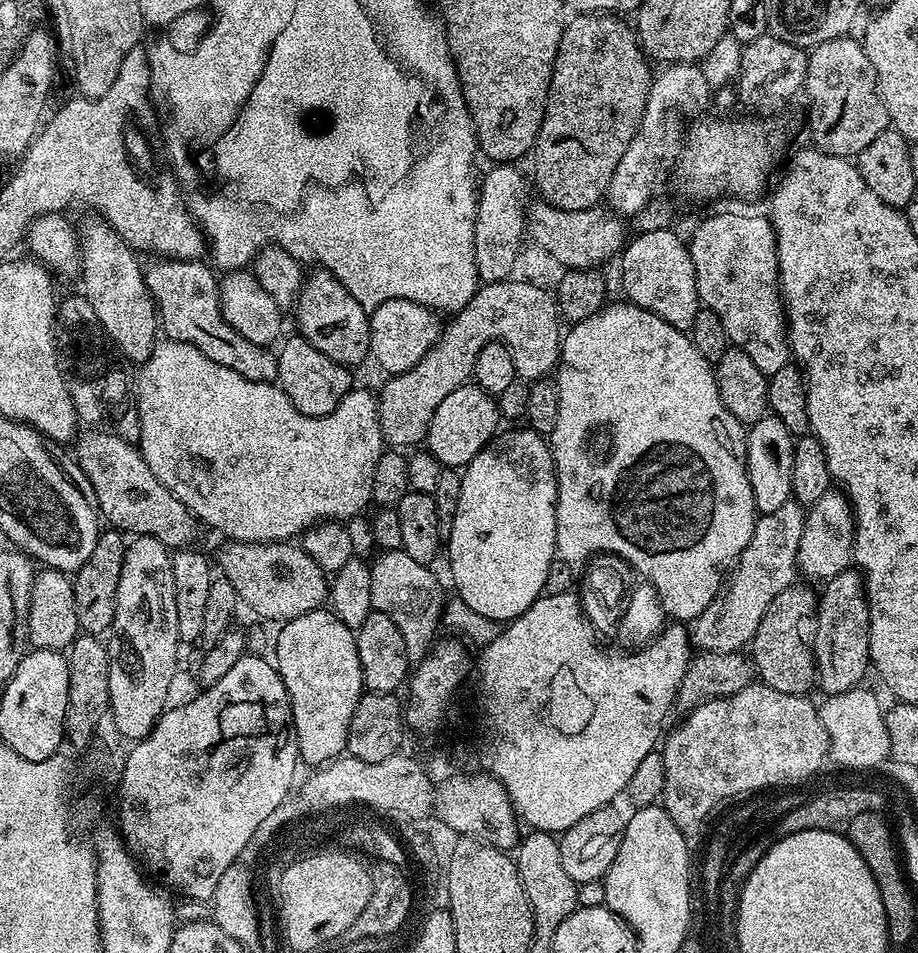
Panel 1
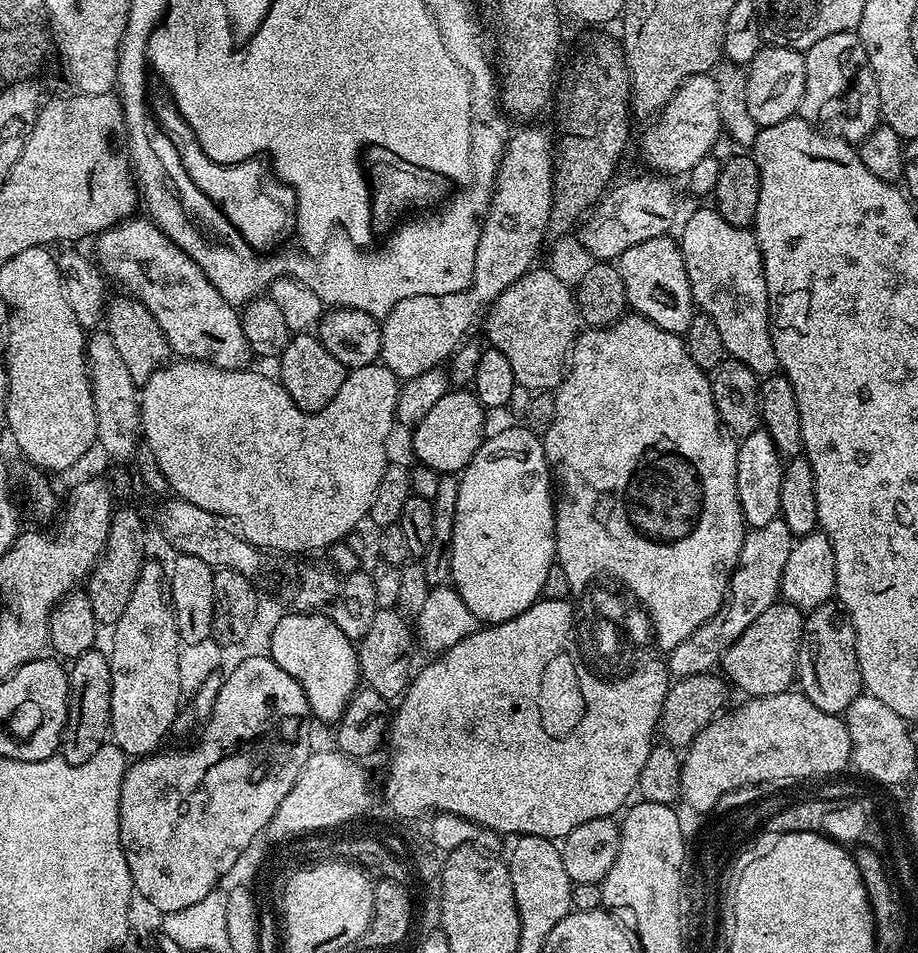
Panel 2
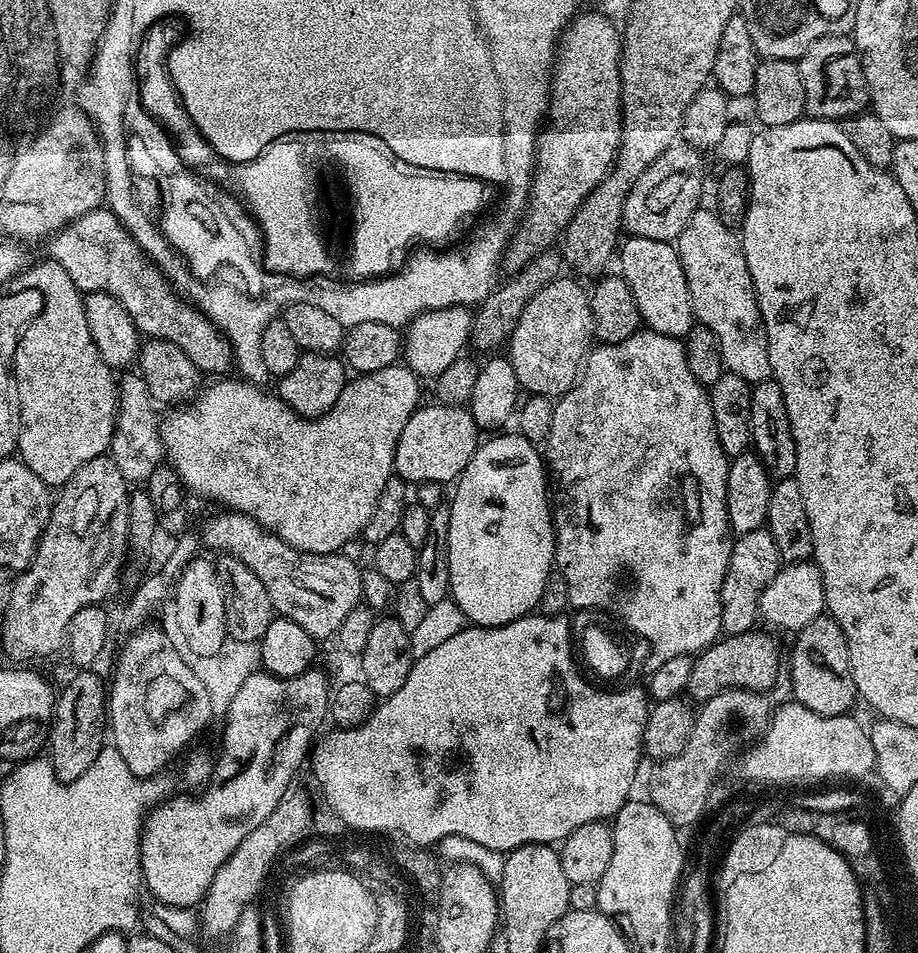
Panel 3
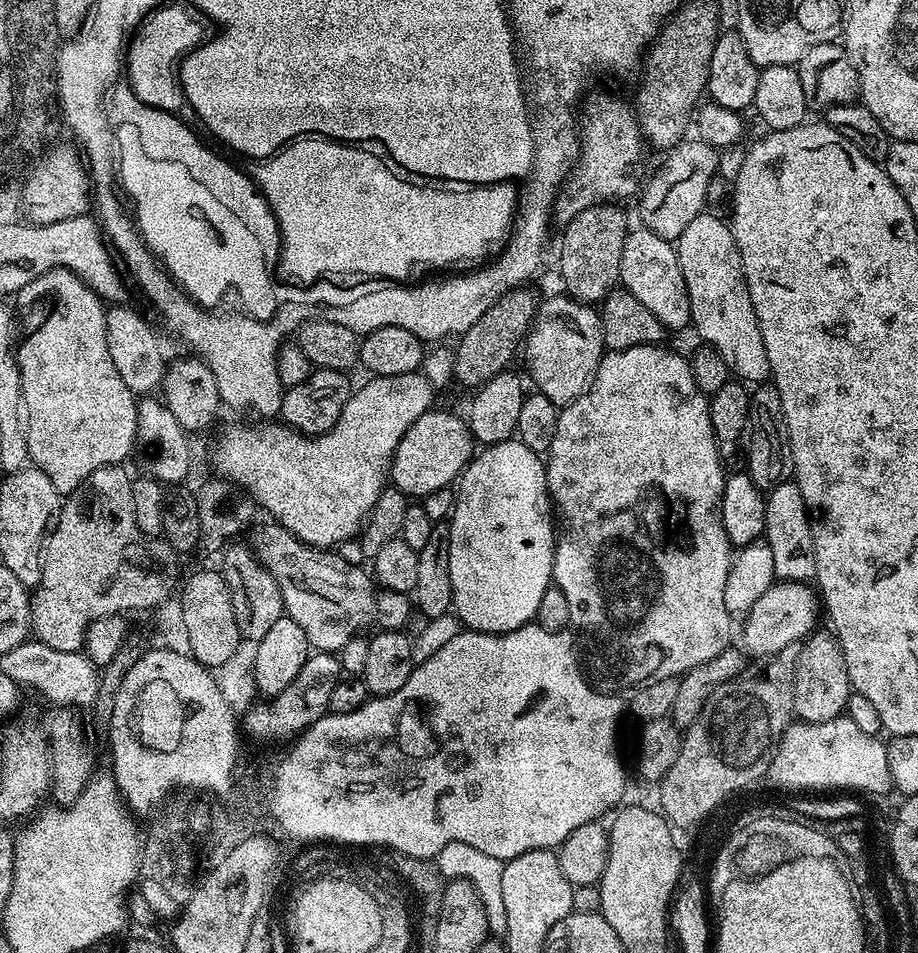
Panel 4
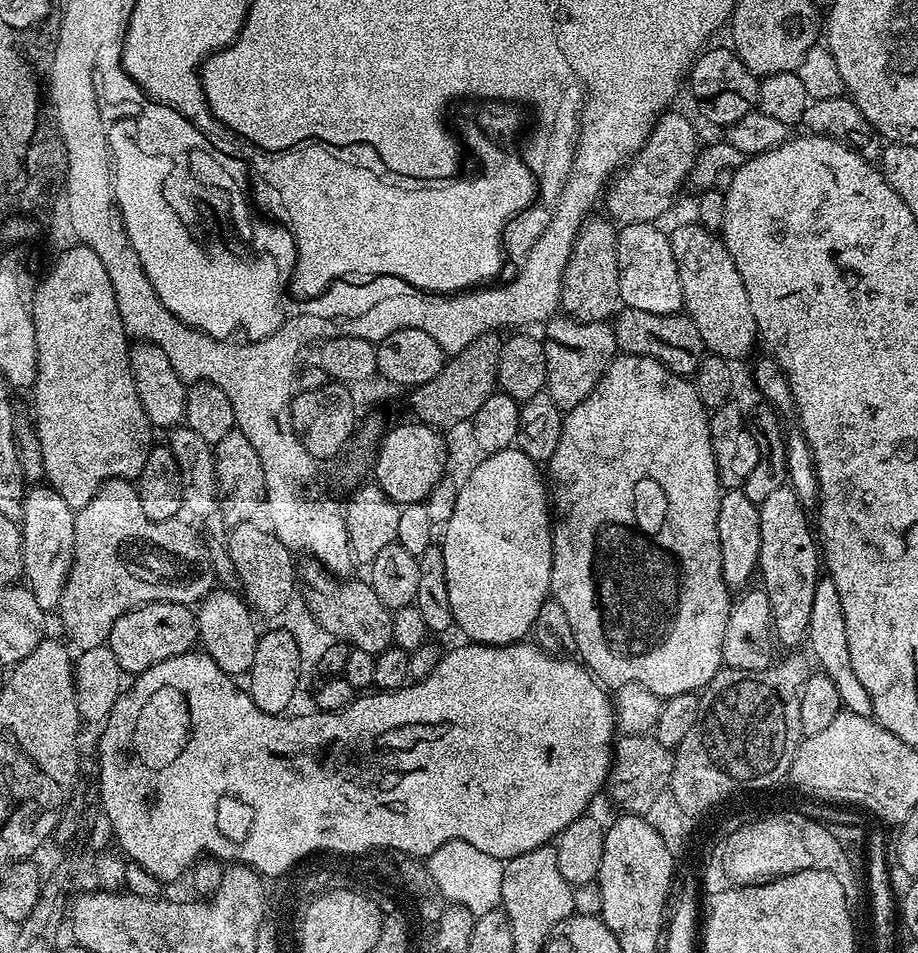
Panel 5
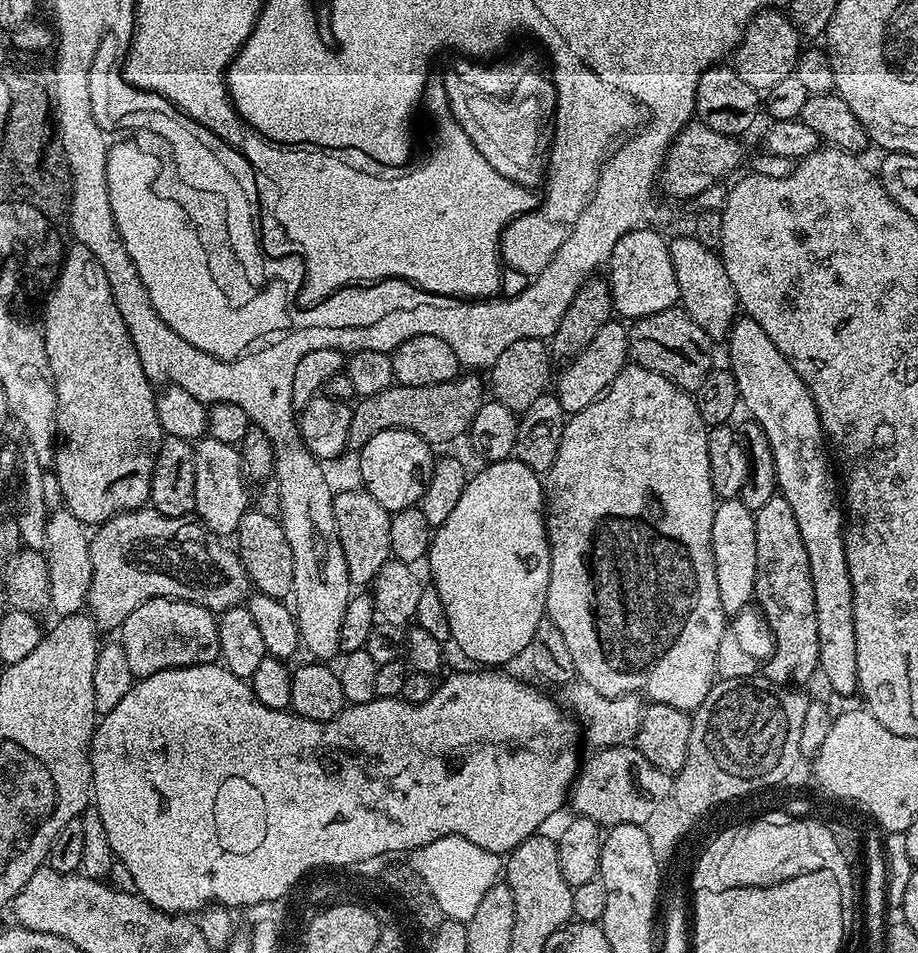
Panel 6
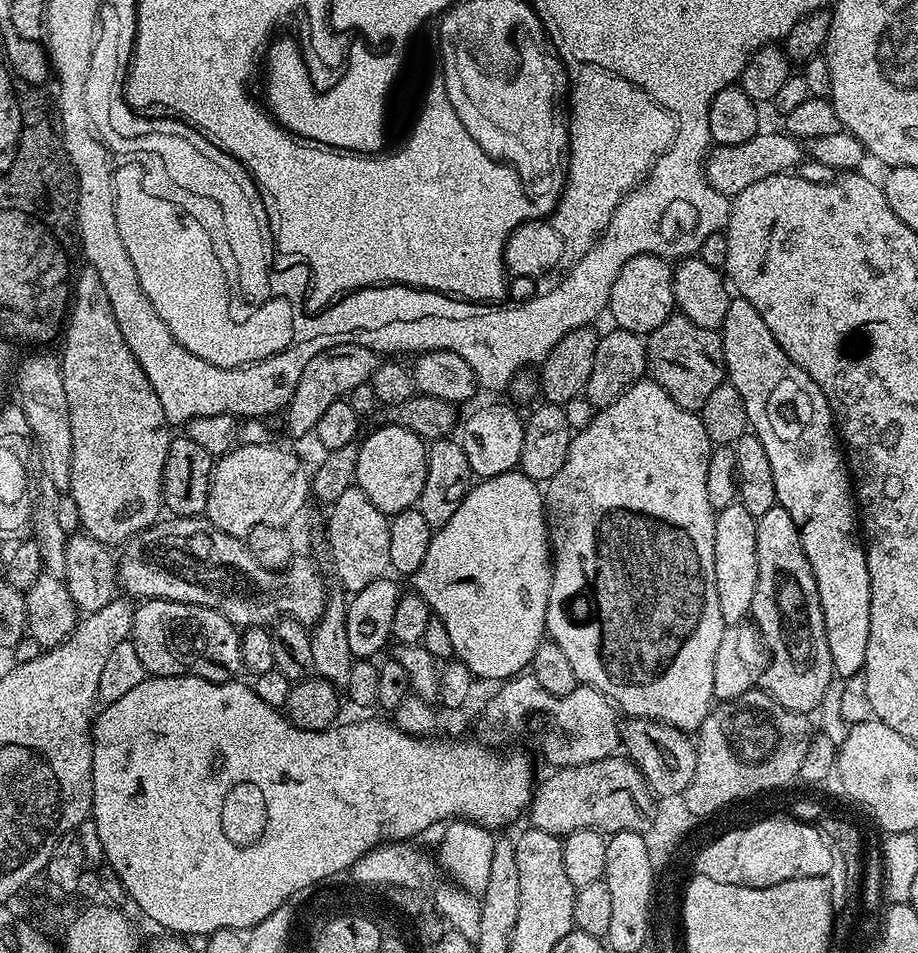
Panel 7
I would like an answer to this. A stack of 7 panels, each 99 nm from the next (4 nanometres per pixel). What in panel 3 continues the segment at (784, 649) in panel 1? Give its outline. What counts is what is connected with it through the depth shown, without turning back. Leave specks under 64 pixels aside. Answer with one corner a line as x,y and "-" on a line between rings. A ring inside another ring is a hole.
753,630
725,635
705,648
693,659
688,675
687,695
692,695
696,702
714,698
726,688
745,688
751,692
769,691
768,687
776,680
780,672
780,644
768,630

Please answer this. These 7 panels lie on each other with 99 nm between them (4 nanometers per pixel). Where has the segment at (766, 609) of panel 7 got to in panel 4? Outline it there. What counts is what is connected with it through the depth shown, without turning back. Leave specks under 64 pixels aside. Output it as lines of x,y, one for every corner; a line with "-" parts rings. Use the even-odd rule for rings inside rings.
795,482
779,484
767,493
766,522
763,539
770,546
774,558
774,574
780,582
808,582
816,575
816,559
814,558
814,534
812,522
808,519
808,507
802,498
802,490
798,490

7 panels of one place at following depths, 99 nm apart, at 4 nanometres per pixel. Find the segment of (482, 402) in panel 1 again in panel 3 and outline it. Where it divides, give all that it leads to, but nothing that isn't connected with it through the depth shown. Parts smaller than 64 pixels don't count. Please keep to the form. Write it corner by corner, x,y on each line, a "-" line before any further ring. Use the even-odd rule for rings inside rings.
437,402
426,404
417,407
406,426
402,426
402,434
396,443
394,472
412,486
426,482
444,486
447,485
447,480
455,481
462,474
462,470
466,470
482,436
467,407

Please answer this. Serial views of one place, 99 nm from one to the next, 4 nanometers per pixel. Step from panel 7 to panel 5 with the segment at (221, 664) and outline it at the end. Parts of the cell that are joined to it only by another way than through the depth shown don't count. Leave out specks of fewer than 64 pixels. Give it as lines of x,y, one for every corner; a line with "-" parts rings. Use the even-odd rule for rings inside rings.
143,604
140,608
130,610
114,622
114,626
108,635
106,647
112,651
114,658
118,658
118,666
121,673
139,674
150,670
158,662
166,662
171,656
188,656
191,648
197,647
198,637
196,635
196,614
187,604

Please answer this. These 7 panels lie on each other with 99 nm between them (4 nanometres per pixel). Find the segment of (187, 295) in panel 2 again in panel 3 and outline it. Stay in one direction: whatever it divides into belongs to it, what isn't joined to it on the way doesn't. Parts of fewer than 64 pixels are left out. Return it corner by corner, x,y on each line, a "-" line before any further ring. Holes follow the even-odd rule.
107,206
95,208
82,218
56,233
47,241
47,255
70,274
74,286
81,293
108,292
126,306
126,314
136,323
145,337
169,340
178,346
194,362
202,374
224,374
234,364
231,342
223,331
208,319
195,303
176,300
168,280
159,272
148,253
142,251
138,242
120,224
120,219

